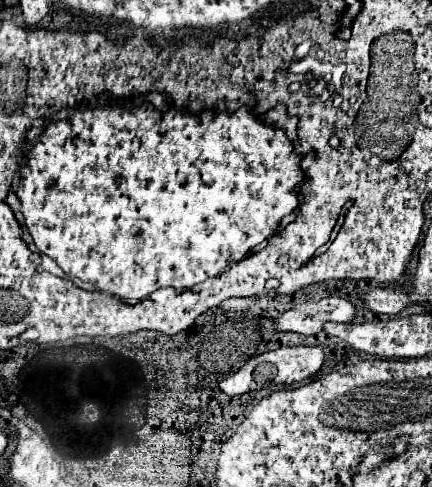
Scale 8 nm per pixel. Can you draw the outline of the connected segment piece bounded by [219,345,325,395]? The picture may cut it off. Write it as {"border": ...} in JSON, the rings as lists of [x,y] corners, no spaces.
{"border":[[[279,347],[275,351],[267,351],[263,355],[257,355],[249,359],[237,373],[229,375],[219,383],[219,389],[225,391],[227,395],[241,395],[247,391],[263,389],[263,387],[289,387],[291,383],[301,382],[314,376],[325,361],[325,353],[321,347]]]}

